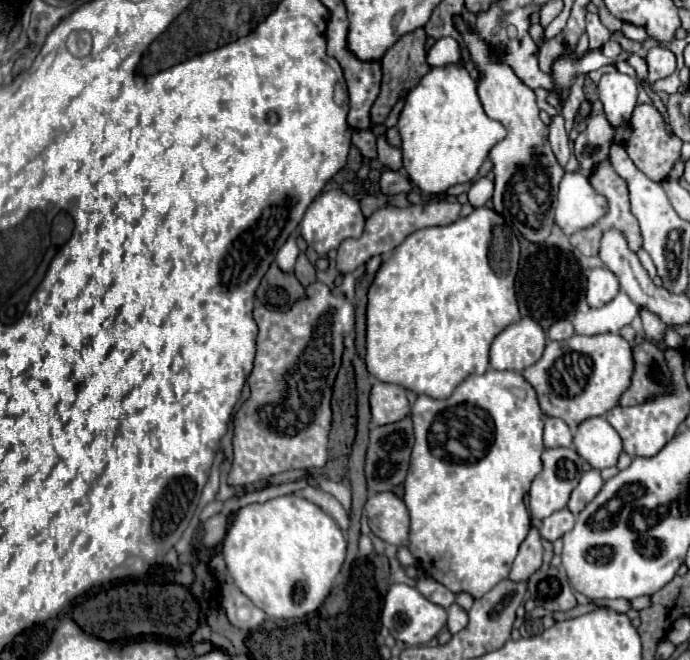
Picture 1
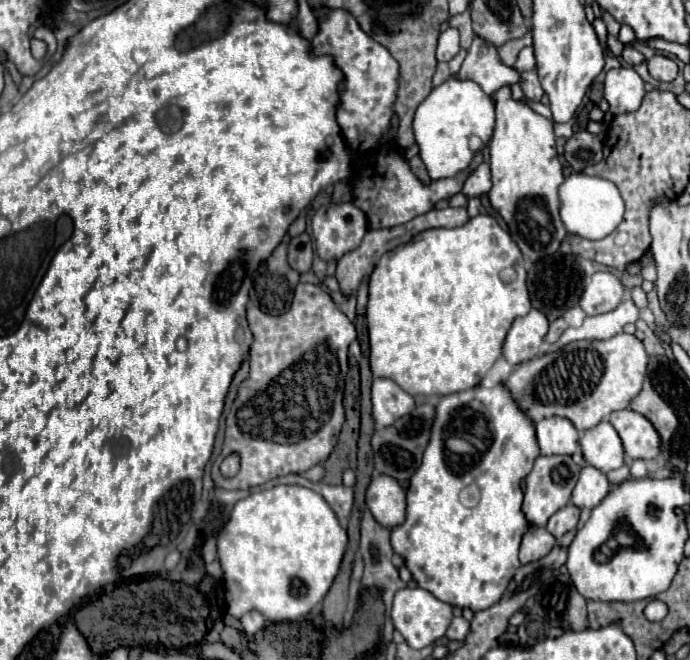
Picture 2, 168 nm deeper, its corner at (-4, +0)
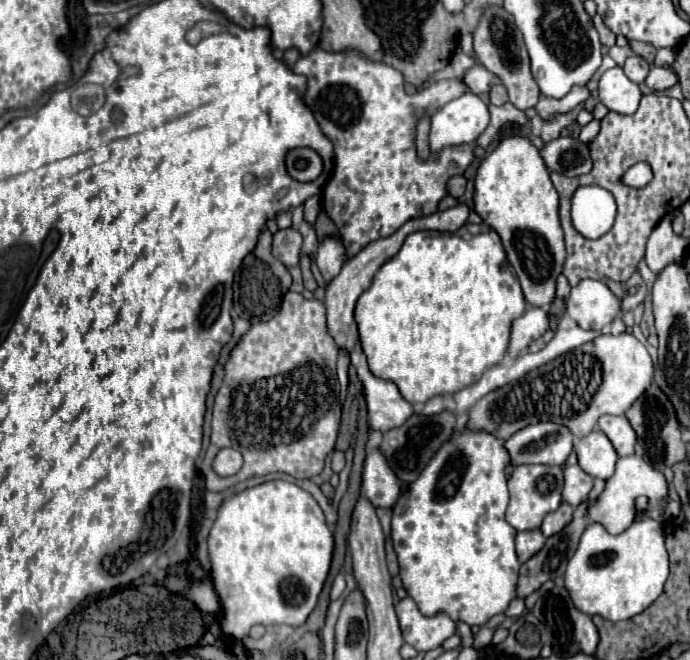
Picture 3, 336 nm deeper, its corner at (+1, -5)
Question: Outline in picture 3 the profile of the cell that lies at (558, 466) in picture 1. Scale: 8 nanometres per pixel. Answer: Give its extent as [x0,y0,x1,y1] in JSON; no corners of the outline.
[507,465,563,531]

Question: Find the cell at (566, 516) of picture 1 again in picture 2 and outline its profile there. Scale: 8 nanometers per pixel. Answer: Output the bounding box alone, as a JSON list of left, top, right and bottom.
[546,502,580,538]

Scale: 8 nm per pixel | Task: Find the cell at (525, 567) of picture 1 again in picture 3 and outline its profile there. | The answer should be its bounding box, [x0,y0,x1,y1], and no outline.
[515,529,545,563]

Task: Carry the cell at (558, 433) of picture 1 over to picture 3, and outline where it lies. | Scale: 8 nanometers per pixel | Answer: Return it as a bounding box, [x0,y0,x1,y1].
[505,421,573,465]

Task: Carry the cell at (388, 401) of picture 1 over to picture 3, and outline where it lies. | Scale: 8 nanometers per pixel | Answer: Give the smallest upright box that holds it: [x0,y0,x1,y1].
[355,359,413,431]

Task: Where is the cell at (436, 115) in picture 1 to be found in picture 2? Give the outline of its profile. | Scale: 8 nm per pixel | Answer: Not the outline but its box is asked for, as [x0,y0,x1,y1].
[412,78,494,178]

